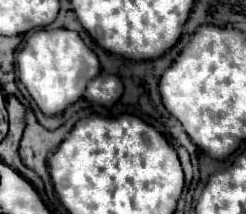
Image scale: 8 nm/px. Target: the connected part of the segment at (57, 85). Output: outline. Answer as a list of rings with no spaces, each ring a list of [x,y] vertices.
[[[39,29],[17,53],[17,69],[21,83],[39,109],[45,115],[57,115],[75,103],[83,95],[87,83],[99,75],[99,59],[83,43],[79,33],[69,29]]]

